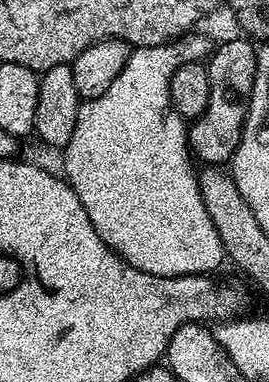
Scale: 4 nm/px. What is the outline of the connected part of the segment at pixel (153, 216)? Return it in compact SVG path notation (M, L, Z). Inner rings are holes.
M168 45L142 47L141 49L133 48L128 54L128 62L122 71L122 75L118 75L118 79L114 79L114 83L110 83L106 95L98 95L94 99L84 101L81 104L73 134L70 135L68 145L65 145L62 150L62 156L68 160L62 173L68 182L68 186L78 195L78 199L82 199L82 207L92 211L90 212L90 223L94 223L94 231L97 235L116 233L116 229L120 229L120 233L152 233L152 237L148 237L148 241L144 241L144 245L148 245L148 249L152 249L152 271L150 275L158 275L159 277L193 277L196 273L208 275L216 271L212 269L218 268L222 263L225 264L226 254L222 247L222 239L218 239L218 231L206 211L206 203L200 201L200 182L197 170L195 168L192 170L194 157L188 147L186 122L175 111L170 112L168 77L166 76L166 70L169 68L168 51L170 51ZM124 205L128 205L128 209L132 209L132 213L124 213ZM96 209L101 209L104 214L99 217ZM156 257L160 257L160 261L164 261L164 265L156 265Z

